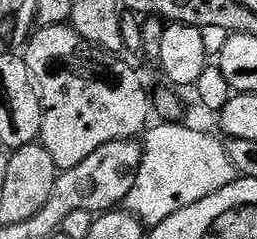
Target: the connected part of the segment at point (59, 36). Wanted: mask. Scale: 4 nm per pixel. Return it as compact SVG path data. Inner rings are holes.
M67 24L39 28L26 41L26 48L25 59L31 71L31 79L35 82L39 99L43 101L43 121L39 140L43 148L49 150L49 155L53 157L53 162L59 169L78 166L101 146L138 137L138 132L142 133L148 127L147 115L150 117L153 112L149 92L147 96L138 74L125 61L119 60L123 58L116 53L105 52L93 46Z

